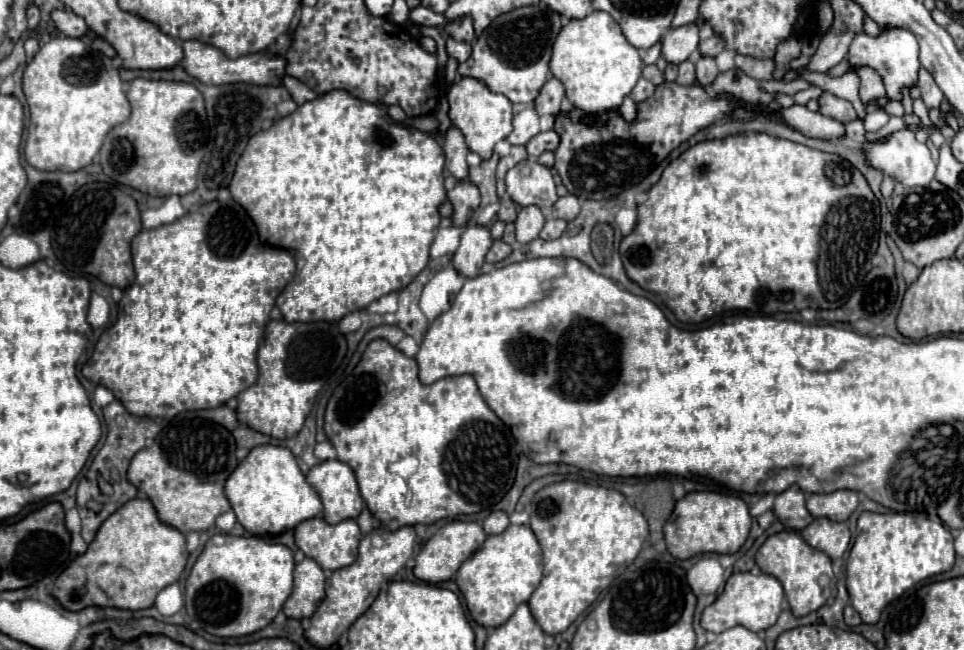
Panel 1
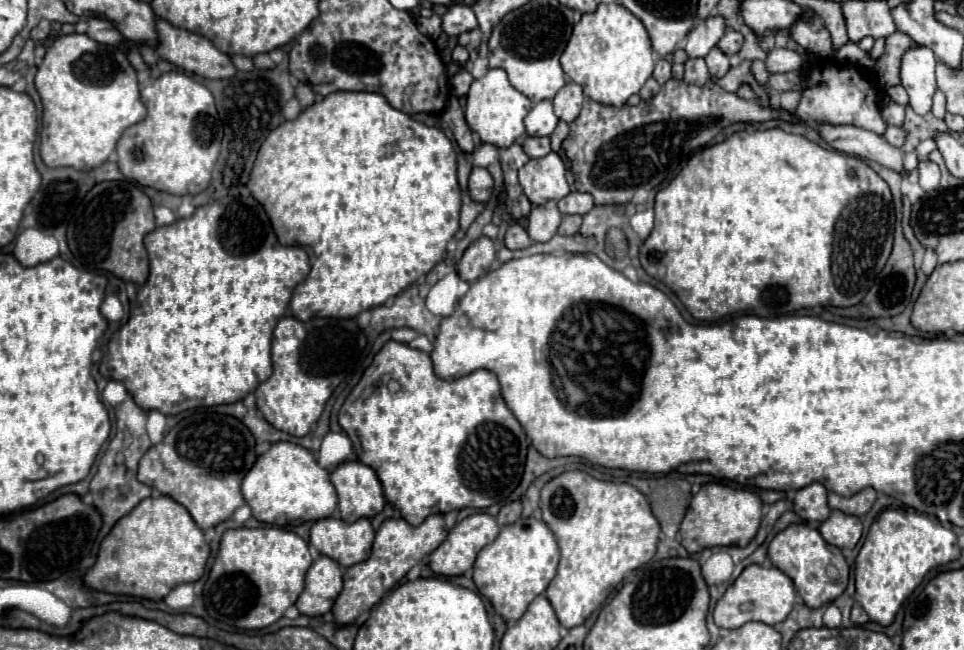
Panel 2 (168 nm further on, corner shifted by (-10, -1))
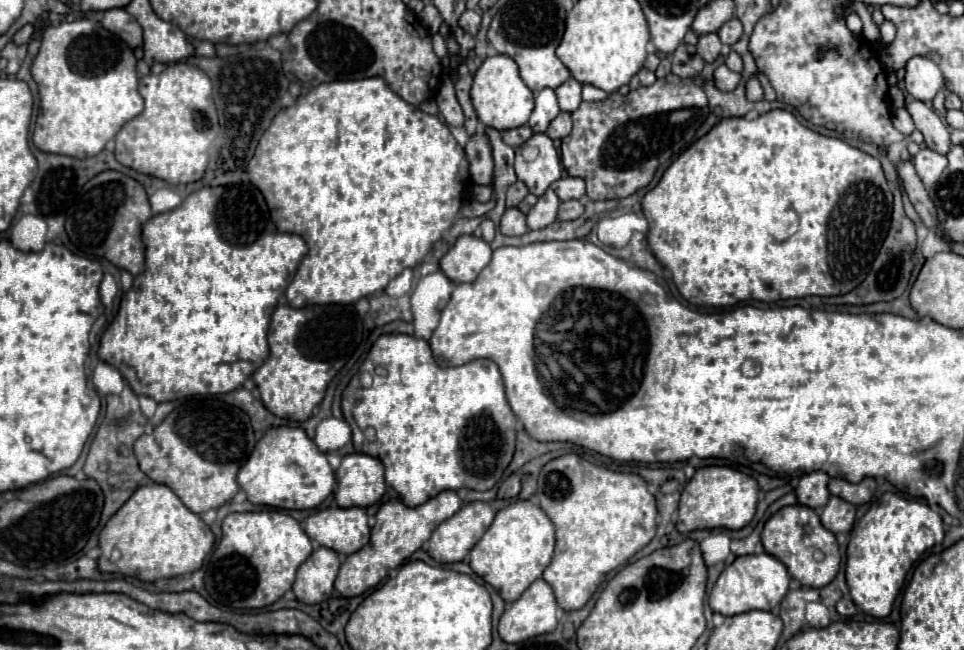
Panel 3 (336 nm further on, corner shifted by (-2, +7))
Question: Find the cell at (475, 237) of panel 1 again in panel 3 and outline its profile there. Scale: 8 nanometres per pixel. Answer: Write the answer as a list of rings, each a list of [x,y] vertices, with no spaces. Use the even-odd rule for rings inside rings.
[[[462,235],[456,239],[452,249],[440,259],[440,269],[454,283],[474,281],[480,269],[488,265],[490,257],[492,249],[482,237]]]

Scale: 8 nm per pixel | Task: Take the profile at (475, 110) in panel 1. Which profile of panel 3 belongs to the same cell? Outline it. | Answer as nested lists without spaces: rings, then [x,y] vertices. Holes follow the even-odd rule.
[[[504,55],[488,57],[478,67],[478,71],[474,73],[472,87],[470,87],[470,99],[472,99],[474,111],[476,111],[478,119],[484,123],[484,127],[492,127],[498,131],[526,125],[528,117],[534,109],[534,93],[520,79],[516,63]]]

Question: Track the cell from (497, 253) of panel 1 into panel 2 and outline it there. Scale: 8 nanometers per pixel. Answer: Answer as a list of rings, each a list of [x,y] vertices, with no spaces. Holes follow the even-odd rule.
[[[518,223],[510,225],[508,231],[506,231],[506,247],[508,249],[524,249],[528,245],[532,245],[532,239],[528,237],[526,229],[520,227]]]

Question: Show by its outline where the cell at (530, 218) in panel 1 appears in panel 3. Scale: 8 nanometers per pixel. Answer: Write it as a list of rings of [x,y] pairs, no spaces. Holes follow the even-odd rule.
[[[548,189],[538,201],[536,205],[530,209],[530,213],[526,215],[526,225],[528,229],[544,229],[550,223],[556,221],[556,211],[558,211],[560,199],[556,197],[556,193],[552,189]]]

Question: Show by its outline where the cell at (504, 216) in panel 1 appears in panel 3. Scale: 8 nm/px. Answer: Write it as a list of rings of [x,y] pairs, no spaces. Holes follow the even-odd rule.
[[[516,181],[514,185],[508,187],[506,191],[506,207],[516,207],[524,197],[528,195],[528,189],[522,181]]]

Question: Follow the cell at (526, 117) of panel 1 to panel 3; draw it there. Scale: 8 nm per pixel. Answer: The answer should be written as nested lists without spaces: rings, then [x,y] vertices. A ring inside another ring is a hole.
[[[542,89],[536,93],[536,99],[534,99],[534,111],[530,115],[530,121],[528,125],[532,127],[534,133],[544,133],[550,125],[550,121],[560,113],[560,107],[558,107],[558,101],[556,101],[556,95],[552,89]]]

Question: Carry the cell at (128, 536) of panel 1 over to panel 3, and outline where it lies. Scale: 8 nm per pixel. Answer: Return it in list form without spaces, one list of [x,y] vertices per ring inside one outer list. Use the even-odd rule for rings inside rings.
[[[158,483],[144,485],[136,489],[136,493],[110,517],[110,521],[102,529],[100,533],[102,555],[98,557],[98,569],[102,573],[120,573],[120,575],[138,577],[140,581],[152,583],[158,579],[170,579],[198,571],[204,557],[212,549],[212,545],[214,545],[214,535],[208,529],[208,525],[204,525],[204,521],[198,515],[194,515],[188,507],[184,507],[184,503],[176,497],[176,493],[172,493],[172,489],[168,489],[166,485],[158,485]],[[114,549],[122,553],[120,561],[116,563],[110,561],[110,553]]]

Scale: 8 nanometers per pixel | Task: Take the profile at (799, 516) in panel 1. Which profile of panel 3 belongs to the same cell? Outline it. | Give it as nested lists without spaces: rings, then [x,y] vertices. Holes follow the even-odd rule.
[[[822,471],[802,475],[800,483],[796,487],[796,497],[798,497],[798,503],[804,507],[810,507],[810,509],[824,507],[830,499],[828,475]]]

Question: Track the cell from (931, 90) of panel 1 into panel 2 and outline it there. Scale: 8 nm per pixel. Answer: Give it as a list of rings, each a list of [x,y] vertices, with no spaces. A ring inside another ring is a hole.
[[[938,91],[938,93],[934,95],[934,107],[932,107],[932,113],[934,113],[938,119],[944,119],[944,115],[946,115],[946,97],[944,97],[942,91]]]

